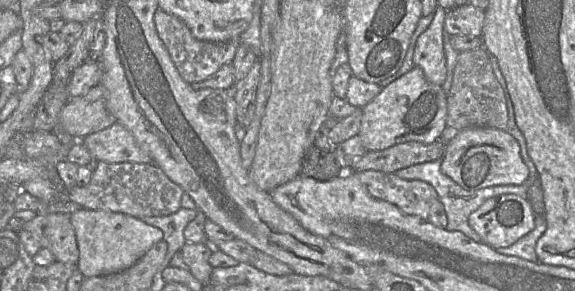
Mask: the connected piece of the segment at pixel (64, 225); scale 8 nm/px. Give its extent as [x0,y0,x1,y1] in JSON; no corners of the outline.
[16,213,79,265]

